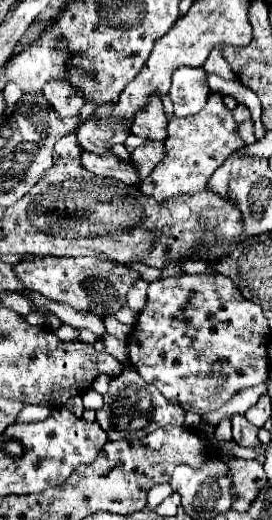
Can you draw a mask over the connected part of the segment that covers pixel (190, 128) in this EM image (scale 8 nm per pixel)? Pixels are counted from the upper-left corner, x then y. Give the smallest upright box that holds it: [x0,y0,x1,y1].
[141,93,245,201]

